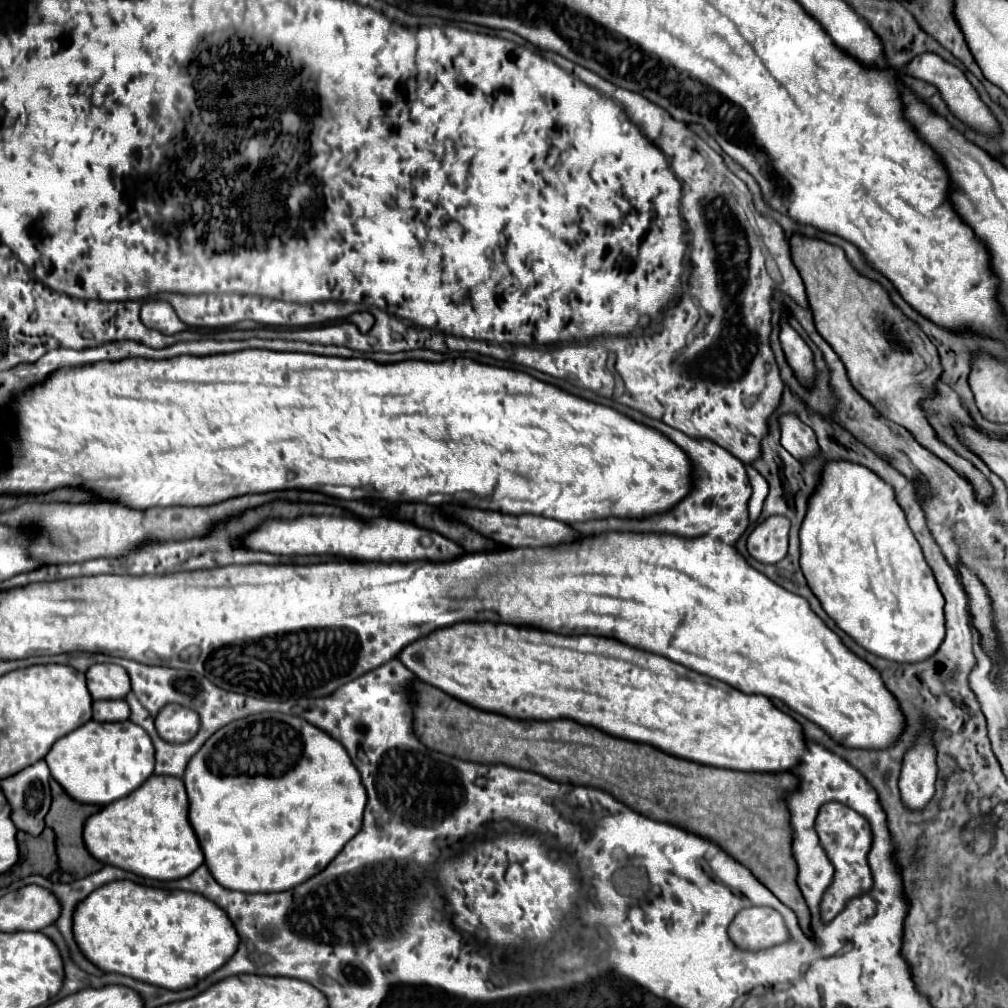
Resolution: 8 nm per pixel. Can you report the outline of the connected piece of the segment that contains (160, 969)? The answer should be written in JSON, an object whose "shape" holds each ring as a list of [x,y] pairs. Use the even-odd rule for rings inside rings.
{"shape":[[[112,881],[82,899],[72,917],[74,941],[90,963],[106,973],[120,973],[142,983],[150,983],[164,989],[186,989],[196,985],[200,979],[208,977],[220,969],[236,951],[238,935],[226,917],[226,913],[212,901],[198,893],[188,891],[166,891],[146,885],[136,885],[134,881]]]}

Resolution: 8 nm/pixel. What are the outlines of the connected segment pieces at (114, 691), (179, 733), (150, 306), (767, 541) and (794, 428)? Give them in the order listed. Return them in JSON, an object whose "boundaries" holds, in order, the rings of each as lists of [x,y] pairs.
{"boundaries":[[[[96,663],[86,671],[92,699],[124,699],[130,691],[130,677],[120,665]]],[[[166,705],[154,719],[158,735],[168,743],[190,741],[200,727],[200,717],[196,711],[182,705]]],[[[146,301],[142,305],[142,313],[140,313],[140,319],[146,327],[150,329],[158,329],[160,333],[164,335],[174,335],[174,333],[180,333],[186,329],[186,325],[178,319],[178,315],[174,313],[172,305],[166,303],[166,301]]],[[[782,515],[768,517],[748,537],[748,553],[760,563],[774,565],[788,553],[790,521]]],[[[794,413],[780,415],[778,423],[782,431],[782,447],[786,447],[786,451],[790,451],[796,459],[806,459],[818,453],[814,431],[806,427],[806,423],[798,421],[798,415]]]]}

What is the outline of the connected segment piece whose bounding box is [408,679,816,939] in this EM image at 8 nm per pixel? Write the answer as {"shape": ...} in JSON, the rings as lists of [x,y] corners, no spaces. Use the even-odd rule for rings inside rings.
{"shape":[[[416,679],[410,685],[408,699],[414,711],[414,735],[430,749],[464,761],[504,763],[540,773],[558,783],[566,781],[572,785],[596,787],[650,819],[680,825],[714,841],[788,905],[796,913],[802,931],[810,939],[816,939],[810,925],[810,909],[796,881],[798,867],[792,853],[792,827],[786,797],[788,791],[792,793],[800,787],[794,773],[760,775],[708,767],[668,755],[646,743],[612,737],[572,719],[512,719],[476,709]],[[746,799],[768,799],[768,819],[766,813],[758,811],[758,807]]]}

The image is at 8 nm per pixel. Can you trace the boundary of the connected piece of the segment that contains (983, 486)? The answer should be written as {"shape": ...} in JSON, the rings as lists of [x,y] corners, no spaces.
{"shape":[[[794,235],[790,239],[790,253],[794,267],[806,285],[816,329],[842,359],[854,389],[886,415],[886,419],[906,427],[922,447],[950,463],[954,471],[970,481],[976,499],[990,505],[994,501],[994,487],[988,477],[978,471],[972,461],[964,459],[938,439],[928,421],[926,409],[920,405],[922,401],[936,397],[936,383],[942,375],[940,357],[932,341],[892,305],[888,293],[876,281],[862,277],[848,263],[840,247],[820,239]]]}

